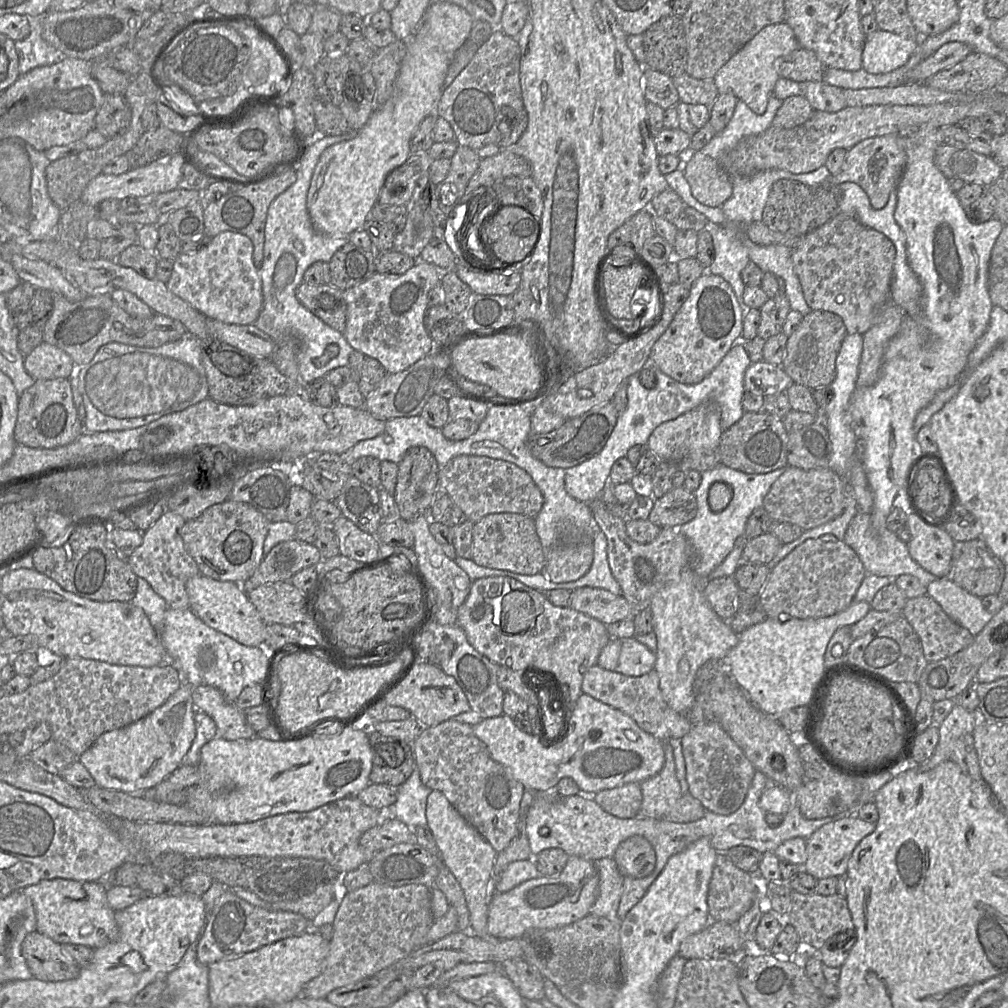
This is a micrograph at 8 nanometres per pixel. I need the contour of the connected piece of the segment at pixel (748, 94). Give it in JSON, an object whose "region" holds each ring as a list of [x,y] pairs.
{"region":[[[786,22],[765,26],[717,71],[713,81],[719,93],[733,94],[760,115],[765,112],[769,96],[780,78],[777,62],[799,47],[793,29]]]}

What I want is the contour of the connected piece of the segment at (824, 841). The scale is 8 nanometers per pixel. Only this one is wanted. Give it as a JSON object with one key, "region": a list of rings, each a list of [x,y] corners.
{"region":[[[857,816],[845,817],[821,826],[805,840],[807,859],[803,865],[803,870],[817,880],[838,877],[847,873],[848,861],[855,847],[875,828],[875,823],[864,821]]]}

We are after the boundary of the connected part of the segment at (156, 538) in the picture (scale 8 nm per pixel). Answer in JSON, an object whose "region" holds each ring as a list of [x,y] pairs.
{"region":[[[165,510],[161,517],[143,532],[142,543],[127,558],[133,572],[145,579],[152,589],[174,609],[190,609],[186,582],[199,574],[199,568],[186,551],[180,536],[180,528],[185,522],[186,520],[179,514]]]}

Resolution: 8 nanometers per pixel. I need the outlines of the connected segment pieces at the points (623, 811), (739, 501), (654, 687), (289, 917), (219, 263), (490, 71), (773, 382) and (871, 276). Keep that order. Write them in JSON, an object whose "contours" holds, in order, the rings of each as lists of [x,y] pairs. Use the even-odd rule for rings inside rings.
{"contours":[[[[630,782],[597,792],[594,801],[607,813],[621,819],[640,814],[642,792],[640,783]]],[[[719,463],[711,470],[701,473],[701,482],[693,493],[697,501],[697,514],[693,520],[677,528],[692,546],[692,557],[688,568],[692,569],[701,579],[707,576],[722,563],[731,552],[736,539],[743,536],[749,516],[762,507],[763,499],[774,481],[788,467],[782,467],[766,474],[747,474]],[[714,482],[723,482],[732,489],[732,500],[719,512],[713,512],[708,504],[708,493]]],[[[594,665],[585,672],[581,690],[582,693],[628,715],[643,731],[660,741],[668,741],[671,738],[681,739],[691,728],[686,714],[673,711],[664,701],[659,688],[659,677],[653,669],[635,677]]],[[[225,889],[207,915],[204,929],[196,942],[197,959],[210,965],[223,958],[233,958],[279,940],[299,936],[310,930],[310,921],[289,911],[269,911],[249,904]]],[[[222,232],[199,252],[181,253],[173,261],[167,287],[208,319],[226,324],[252,325],[263,308],[262,281],[254,264],[253,251],[253,243],[246,235]]],[[[495,28],[467,66],[444,88],[436,115],[451,125],[458,145],[473,150],[489,144],[500,149],[511,148],[528,124],[520,85],[520,47],[517,37],[507,36]]],[[[765,361],[751,363],[744,375],[745,391],[762,396],[785,392],[791,383],[793,382],[781,366]]],[[[839,212],[803,236],[792,248],[791,257],[807,305],[812,311],[824,310],[839,315],[848,334],[863,335],[872,326],[881,309],[890,302],[895,246],[884,234],[864,226],[853,215]]]]}

